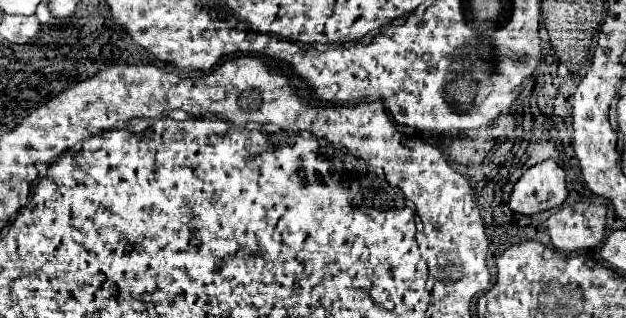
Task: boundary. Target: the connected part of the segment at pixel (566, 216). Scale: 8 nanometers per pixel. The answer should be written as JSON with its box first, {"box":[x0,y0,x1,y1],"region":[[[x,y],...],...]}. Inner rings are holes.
{"box":[547,202,605,252],"region":[[[575,202],[557,208],[547,218],[551,244],[563,252],[593,248],[605,238],[605,204]]]}

